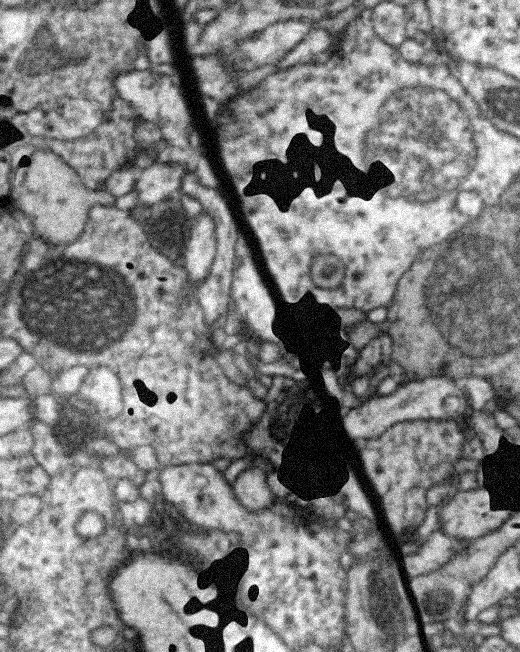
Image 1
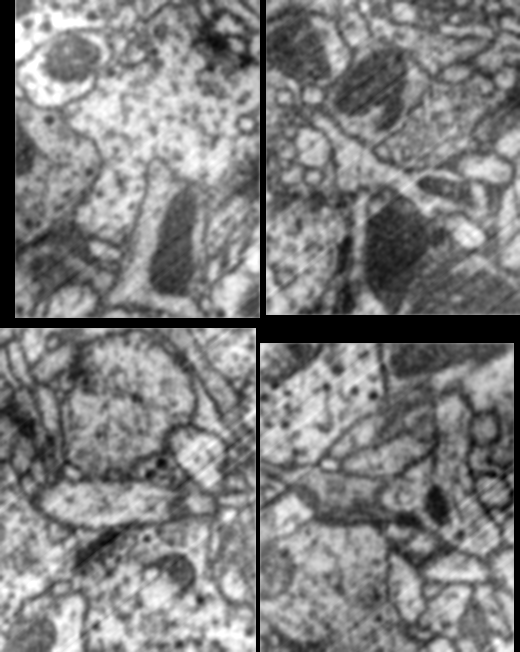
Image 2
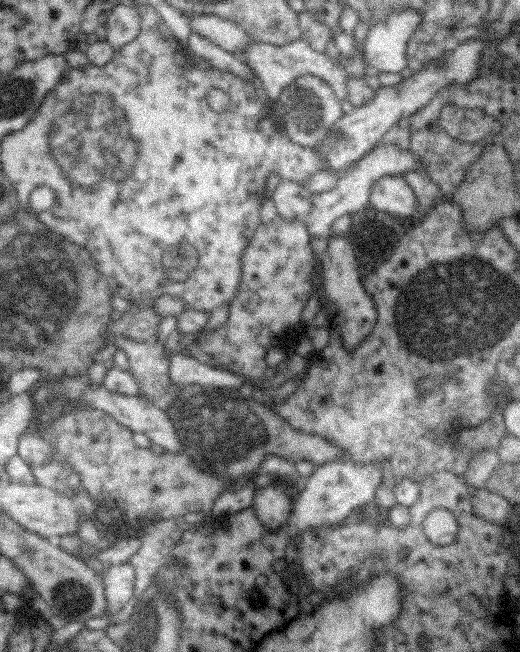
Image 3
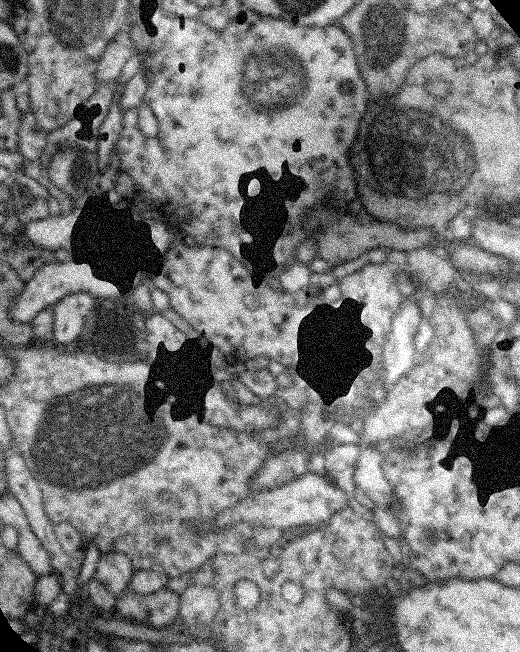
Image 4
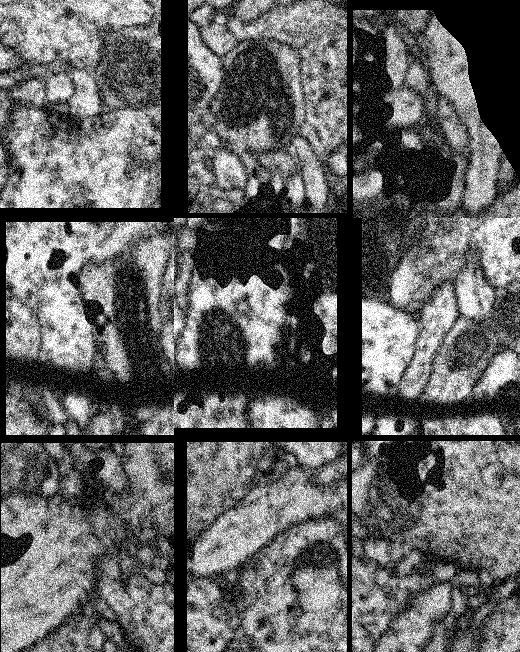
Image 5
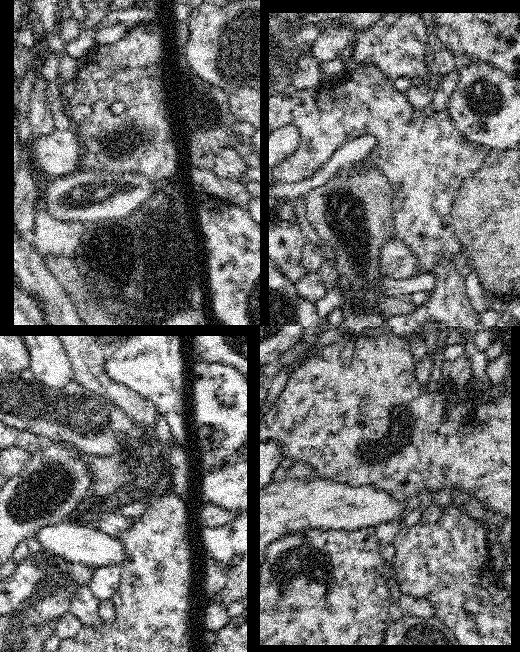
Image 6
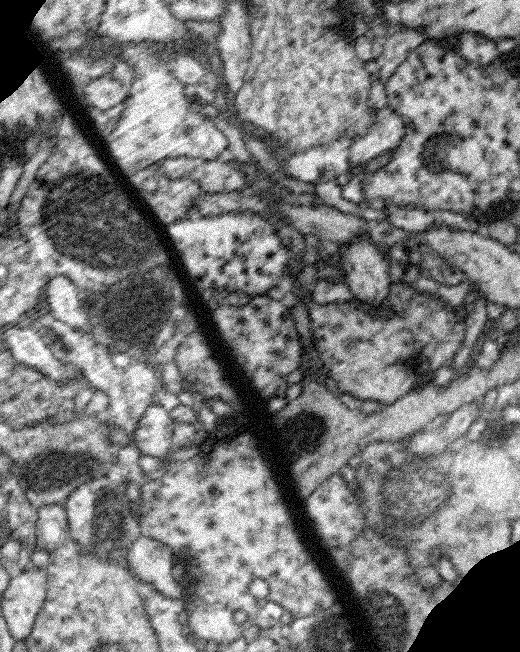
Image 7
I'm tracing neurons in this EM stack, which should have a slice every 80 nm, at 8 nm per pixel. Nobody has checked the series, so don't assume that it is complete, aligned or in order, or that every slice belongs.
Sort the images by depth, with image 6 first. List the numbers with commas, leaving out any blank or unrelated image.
6, 5, 2, 7, 4, 3, 1

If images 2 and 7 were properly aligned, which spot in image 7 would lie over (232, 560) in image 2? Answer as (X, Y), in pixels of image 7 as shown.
(382, 144)

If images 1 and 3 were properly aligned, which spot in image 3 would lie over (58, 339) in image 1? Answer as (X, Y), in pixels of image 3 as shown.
(472, 343)

